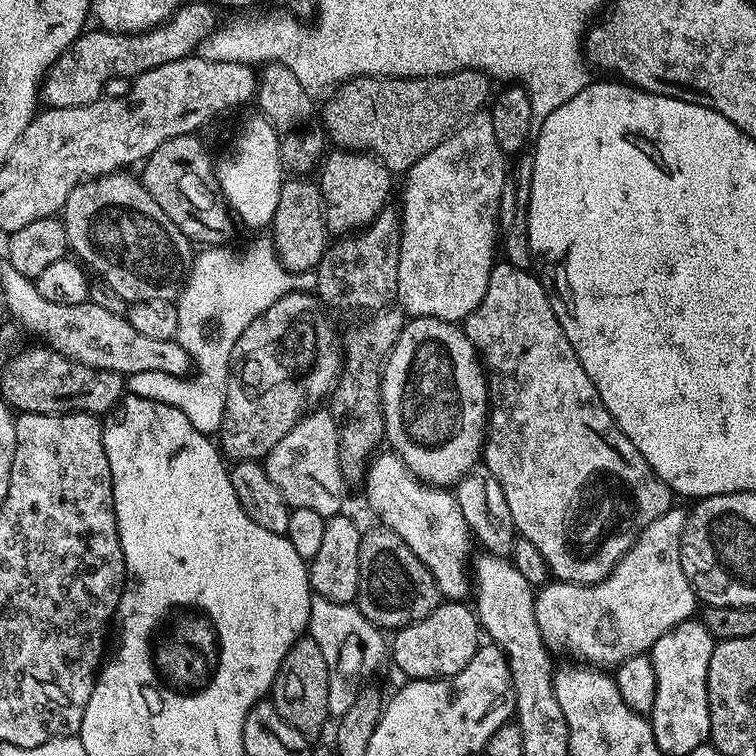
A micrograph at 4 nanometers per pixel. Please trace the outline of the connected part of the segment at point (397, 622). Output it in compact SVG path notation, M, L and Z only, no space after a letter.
M375 526L360 537L360 581L355 605L360 613L381 630L399 630L430 615L442 603L434 574L420 561L418 554L394 534L394 530Z

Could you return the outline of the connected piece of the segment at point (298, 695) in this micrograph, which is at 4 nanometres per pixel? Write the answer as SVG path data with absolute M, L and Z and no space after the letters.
M305 634L286 650L286 658L282 658L282 666L278 666L278 674L272 683L270 699L278 714L290 722L299 732L312 738L328 720L328 703L334 698L330 688L326 658L314 642L311 635Z

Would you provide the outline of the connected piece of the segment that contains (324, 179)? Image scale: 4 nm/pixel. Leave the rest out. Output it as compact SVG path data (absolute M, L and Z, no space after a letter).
M364 150L335 151L329 151L323 157L318 168L318 183L324 198L324 213L328 218L329 229L333 233L344 234L371 224L385 211L387 204L384 203L392 192L394 176L379 156L371 155Z

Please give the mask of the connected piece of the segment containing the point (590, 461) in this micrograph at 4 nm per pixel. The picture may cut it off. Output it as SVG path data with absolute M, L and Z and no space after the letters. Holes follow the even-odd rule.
M496 262L492 265L492 273L490 274L490 282L486 286L486 294L482 294L482 302L478 302L478 306L469 314L467 320L463 321L462 327L464 333L470 338L470 342L476 347L476 351L482 361L483 367L490 373L490 420L500 432L508 432L508 436L512 439L512 448L491 448L485 447L482 452L483 463L486 462L485 471L497 480L501 492L503 492L503 507L508 508L509 521L514 526L515 531L524 536L528 541L534 543L539 554L542 556L549 575L559 583L578 584L589 586L599 584L604 581L605 577L616 568L617 562L632 548L634 541L630 538L606 538L606 530L604 523L600 522L600 532L602 536L596 540L596 522L583 523L578 516L560 516L560 508L568 508L572 496L576 494L576 490L580 488L580 484L586 480L586 476L590 476L594 472L594 466L602 468L606 466L606 470L620 474L624 480L630 482L630 486L634 488L634 492L638 494L638 500L642 504L644 510L648 510L648 516L654 516L656 519L662 518L662 514L673 511L674 493L671 488L666 486L666 482L662 482L662 478L658 478L658 474L654 474L654 470L646 462L646 458L642 458L642 454L638 454L638 446L634 446L634 442L630 442L630 438L626 438L626 434L622 434L622 430L618 426L618 422L614 422L614 418L610 414L610 410L606 410L606 406L602 402L602 398L598 398L598 390L594 390L594 382L590 382L590 378L586 378L586 370L582 370L582 362L578 362L578 354L574 354L574 346L570 346L570 338L566 338L566 334L562 330L562 326L558 322L558 318L552 309L552 303L548 297L548 290L544 287L541 277L533 274L529 269L519 269L507 262ZM582 524L582 542L578 542L578 527Z

